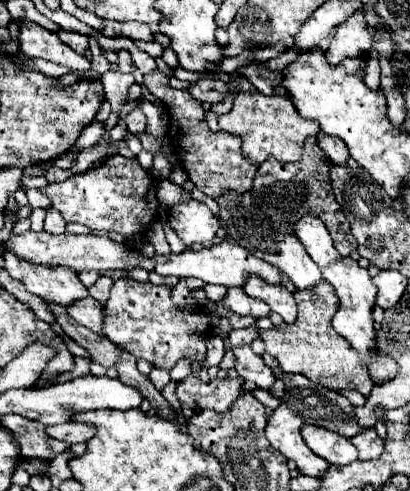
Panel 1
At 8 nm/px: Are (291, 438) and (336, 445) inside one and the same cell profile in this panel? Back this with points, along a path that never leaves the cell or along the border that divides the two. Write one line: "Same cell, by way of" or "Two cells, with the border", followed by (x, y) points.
Two cells, with the border (305, 424), (302, 429), (303, 440), (317, 456), (326, 460), (330, 465)

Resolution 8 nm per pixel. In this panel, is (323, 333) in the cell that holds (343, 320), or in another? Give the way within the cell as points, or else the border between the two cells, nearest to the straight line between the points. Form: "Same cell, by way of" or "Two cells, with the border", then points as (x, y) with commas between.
Two cells, with the border (336, 294), (339, 297), (339, 309), (332, 317), (331, 326), (337, 334), (347, 339), (348, 343), (351, 343), (353, 347)

